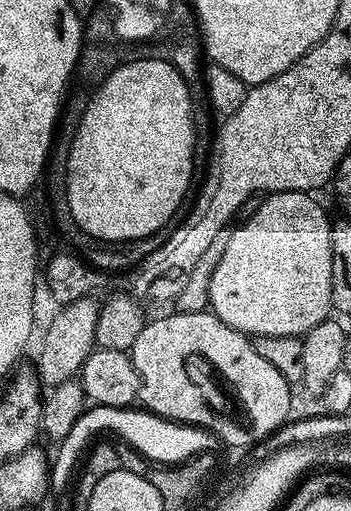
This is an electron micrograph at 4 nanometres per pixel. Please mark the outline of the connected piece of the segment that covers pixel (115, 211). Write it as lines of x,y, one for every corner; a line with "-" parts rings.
133,64
133,68
121,68
121,72
110,73
108,83
101,83
90,95
84,118
79,134
75,134
74,145
70,147
71,214
74,215
77,225
87,234
100,240
138,240
166,227
170,223
168,220
176,214
177,207
180,206
181,199
193,180
195,164
193,119
189,116
189,100
185,100
185,88
181,88
181,80
177,80
177,76
173,76
173,72
165,68
165,64

